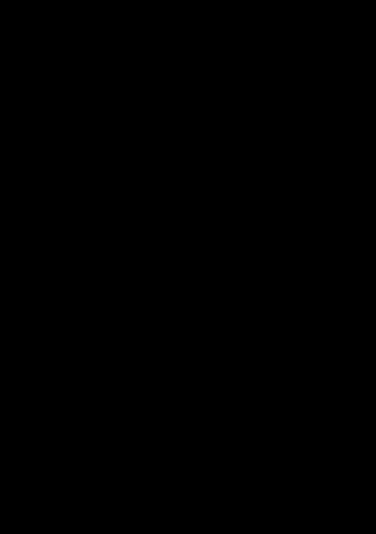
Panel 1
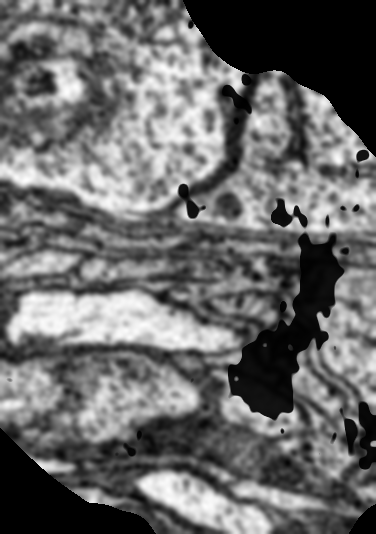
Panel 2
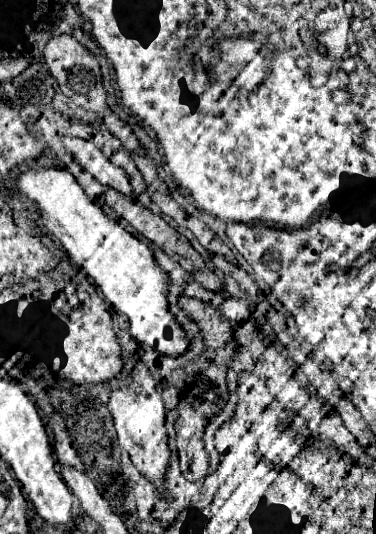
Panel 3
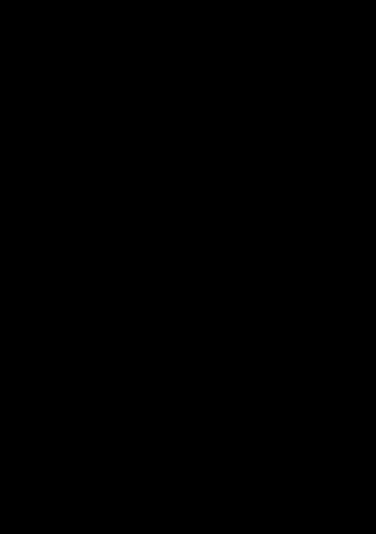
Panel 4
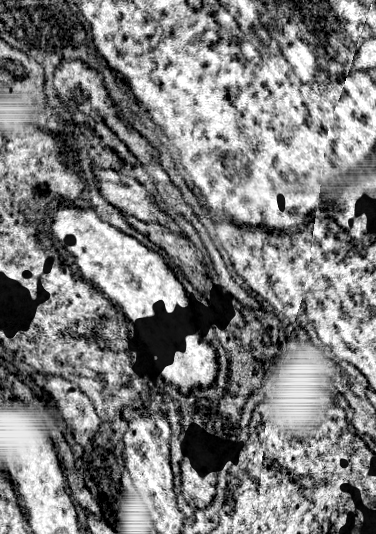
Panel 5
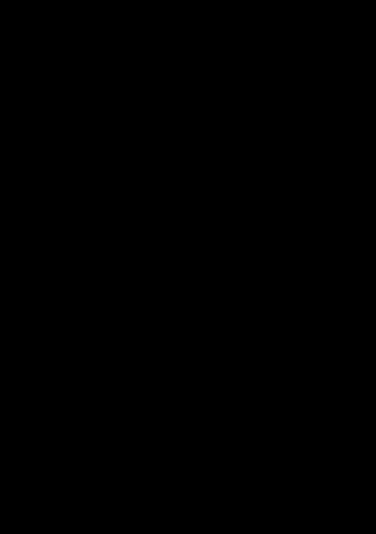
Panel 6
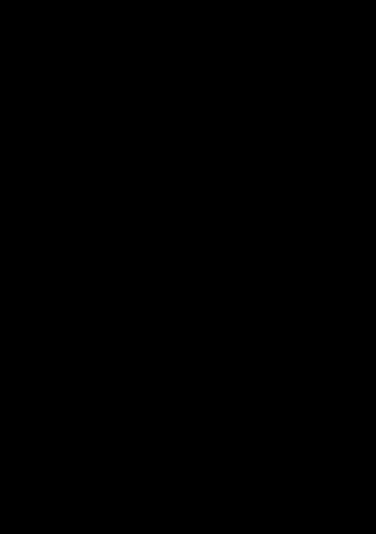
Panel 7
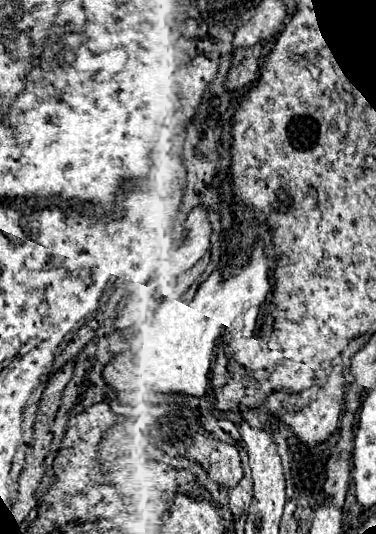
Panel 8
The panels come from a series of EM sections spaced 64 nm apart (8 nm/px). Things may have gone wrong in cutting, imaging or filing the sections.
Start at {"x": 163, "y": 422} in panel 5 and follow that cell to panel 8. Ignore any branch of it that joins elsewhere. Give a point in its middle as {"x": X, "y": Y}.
{"x": 262, "y": 531}

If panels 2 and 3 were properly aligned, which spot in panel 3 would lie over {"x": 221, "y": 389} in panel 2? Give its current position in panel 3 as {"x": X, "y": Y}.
{"x": 118, "y": 368}

